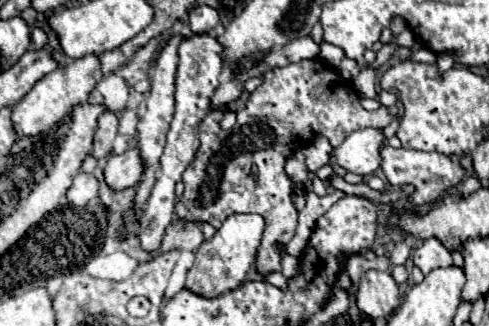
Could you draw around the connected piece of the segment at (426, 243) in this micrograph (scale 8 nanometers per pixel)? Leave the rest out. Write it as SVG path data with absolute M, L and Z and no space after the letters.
M426 238L422 240L414 250L414 264L428 274L434 268L446 268L452 264L452 256L448 248L438 238Z

